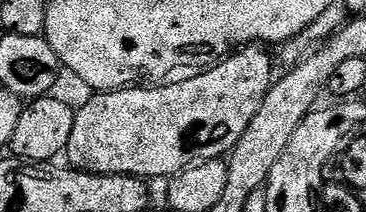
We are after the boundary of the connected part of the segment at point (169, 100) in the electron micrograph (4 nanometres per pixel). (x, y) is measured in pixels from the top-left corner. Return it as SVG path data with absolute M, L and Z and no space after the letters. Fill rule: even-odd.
M251 44L239 49L237 52L231 53L229 56L223 58L221 62L203 69L201 72L191 73L194 75L191 78L184 79L183 82L170 80L165 84L139 84L125 90L108 90L91 93L89 95L91 98L82 107L80 105L77 107L74 123L72 124L72 136L68 136L68 144L64 151L64 158L67 158L65 161L73 169L83 170L89 174L130 174L133 178L144 178L147 180L163 178L163 180L169 180L175 174L179 174L181 170L187 170L190 166L197 166L200 162L225 159L240 140L240 136L244 136L244 128L248 128L248 124L252 124L252 116L256 116L256 112L260 108L264 96L270 91L272 85L272 77L270 78L270 58L262 50L265 49L261 45Z

